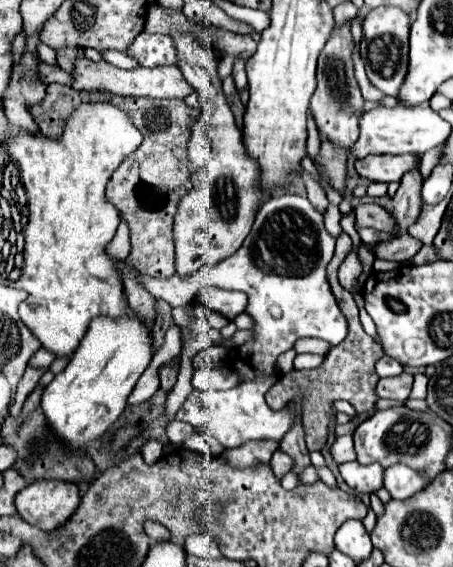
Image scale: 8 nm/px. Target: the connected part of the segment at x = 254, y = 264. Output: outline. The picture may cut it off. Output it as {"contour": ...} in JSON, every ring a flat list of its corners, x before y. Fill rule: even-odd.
{"contour":[[283,194,259,208,243,246,223,262,205,266,189,276,173,274,165,280,137,274,137,280,145,290,155,299,167,301,172,308,188,304,207,286,233,288,249,296,247,314,255,320,255,336,239,346,237,354,243,360,239,360,241,364,233,364,243,382,225,392,193,390,177,410,177,420,191,424,197,432,215,436,223,448,237,448,249,440,279,442,283,438,291,426,291,414,285,408,281,412,271,412,265,402,265,392,279,380,279,376,275,376,277,356,291,350,299,338,313,336,337,346,347,336,347,320,337,306,325,274,333,250,335,238,325,230,323,216,311,202,295,194]]}

